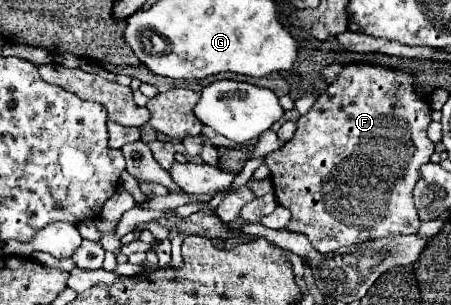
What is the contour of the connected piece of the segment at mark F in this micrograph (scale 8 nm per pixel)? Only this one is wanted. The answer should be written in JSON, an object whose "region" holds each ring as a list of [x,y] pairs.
{"region":[[[346,65],[338,79],[318,97],[314,107],[298,119],[292,141],[264,159],[278,203],[292,213],[286,229],[306,235],[320,253],[362,241],[416,233],[420,219],[412,203],[412,189],[420,177],[420,167],[430,163],[434,153],[434,143],[426,137],[432,121],[430,113],[430,103],[416,95],[414,75],[382,65]]]}

